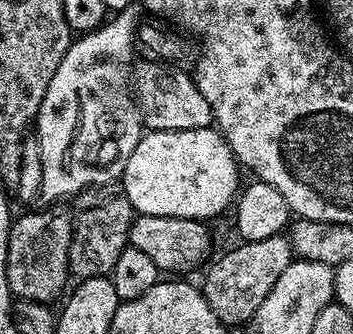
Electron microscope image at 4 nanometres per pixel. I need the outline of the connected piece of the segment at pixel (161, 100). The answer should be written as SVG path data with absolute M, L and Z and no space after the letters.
M148 61L147 66L138 67L133 82L133 94L143 115L143 125L153 130L192 130L211 126L211 105L197 88L194 77L187 74L170 74L166 65Z

